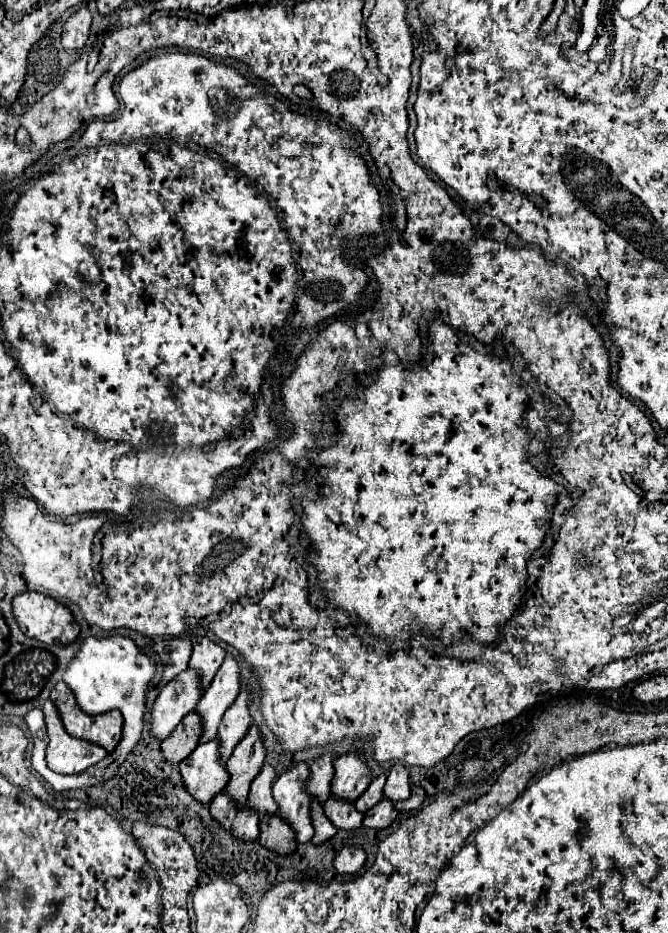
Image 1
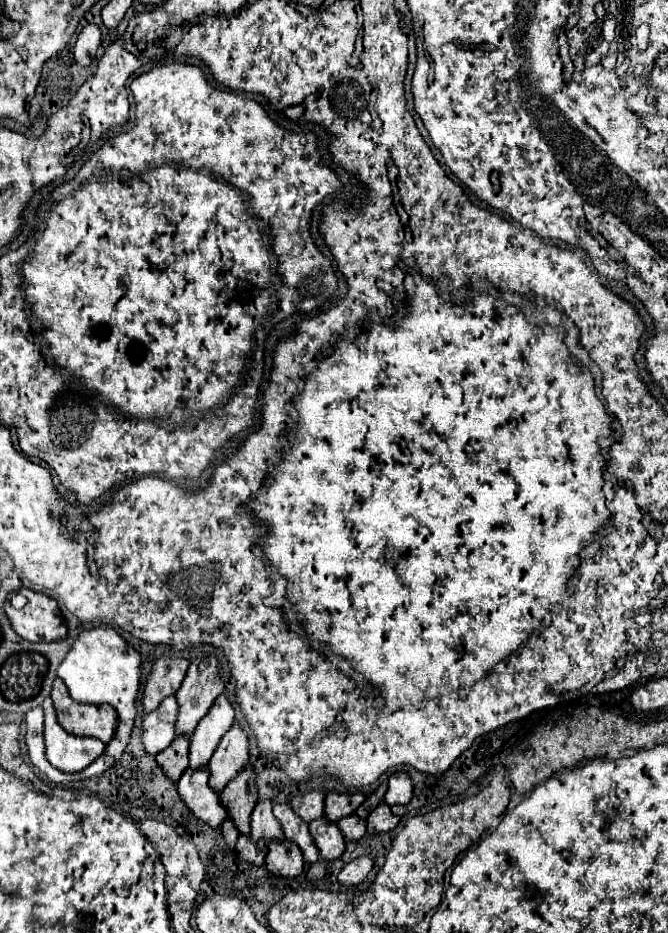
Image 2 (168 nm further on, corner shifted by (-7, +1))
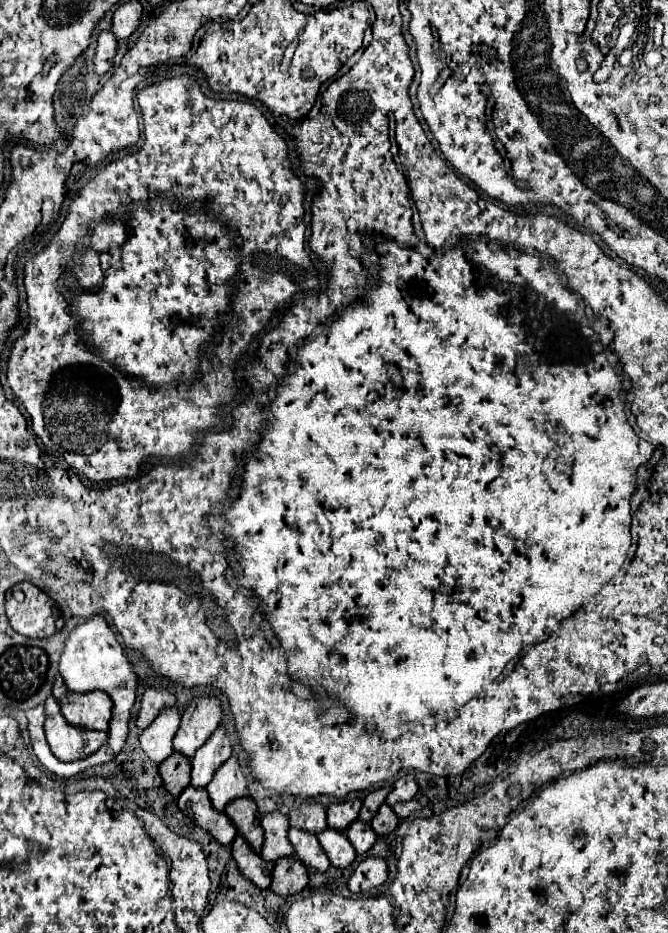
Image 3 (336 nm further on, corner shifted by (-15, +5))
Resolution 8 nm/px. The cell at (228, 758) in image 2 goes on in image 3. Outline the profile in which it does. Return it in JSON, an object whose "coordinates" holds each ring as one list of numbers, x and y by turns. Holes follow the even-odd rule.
{"coordinates":[[234,756,228,758,220,766,220,770,216,770,216,774,214,774,212,782,206,786,206,790,208,790,208,798,210,798,212,806,218,812,224,812,228,802,248,794,246,778,244,778,244,774,238,766,238,760]]}

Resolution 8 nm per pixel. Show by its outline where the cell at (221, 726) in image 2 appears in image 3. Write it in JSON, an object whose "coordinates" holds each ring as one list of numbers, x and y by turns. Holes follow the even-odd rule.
{"coordinates":[[218,728,210,740,196,752,192,758,192,786,196,788,206,788,208,782,212,780,212,774,228,760,232,754,230,740,224,732,224,728]]}

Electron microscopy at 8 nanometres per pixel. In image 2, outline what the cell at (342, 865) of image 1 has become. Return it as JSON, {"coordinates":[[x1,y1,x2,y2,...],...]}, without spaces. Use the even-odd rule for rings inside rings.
{"coordinates":[[360,856,360,858,352,860,350,864,346,864,346,866,342,868,342,872,338,874,338,880,340,880,340,884,356,886,356,884,360,884,360,882,366,878,366,874,372,870,372,866,374,866,372,858]]}

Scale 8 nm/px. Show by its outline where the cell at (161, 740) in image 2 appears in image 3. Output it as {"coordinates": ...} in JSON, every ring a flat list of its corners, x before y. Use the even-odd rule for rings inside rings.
{"coordinates":[[168,708,164,710,164,714,160,714,152,726,148,726,148,730,144,730,140,734,140,748,146,752,146,756,160,764,164,762,172,752,172,738,176,734,180,726,180,714,176,708]]}

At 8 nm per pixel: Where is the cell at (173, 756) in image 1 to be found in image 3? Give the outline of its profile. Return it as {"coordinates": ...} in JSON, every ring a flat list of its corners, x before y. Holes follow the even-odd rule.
{"coordinates":[[172,754,168,756,160,766,160,776,162,776,162,782,164,782,164,788,174,796,178,798,182,794,184,788,188,788,190,784,190,760,182,754]]}

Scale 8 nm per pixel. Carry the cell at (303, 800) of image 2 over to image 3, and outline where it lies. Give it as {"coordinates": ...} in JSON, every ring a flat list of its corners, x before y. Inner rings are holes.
{"coordinates":[[300,804,298,808,290,810,290,826,298,828,298,830,306,830,310,834,318,834,322,830,326,830,326,810,322,804]]}

